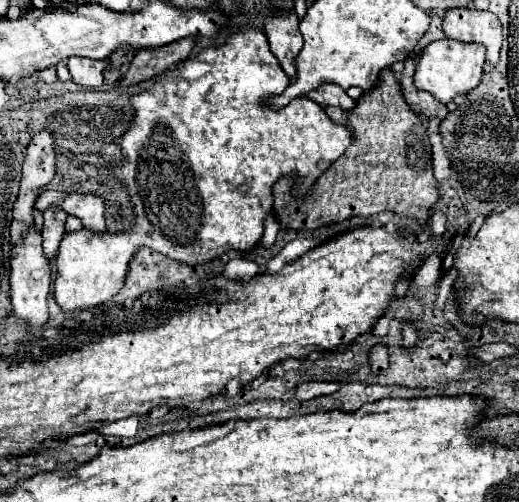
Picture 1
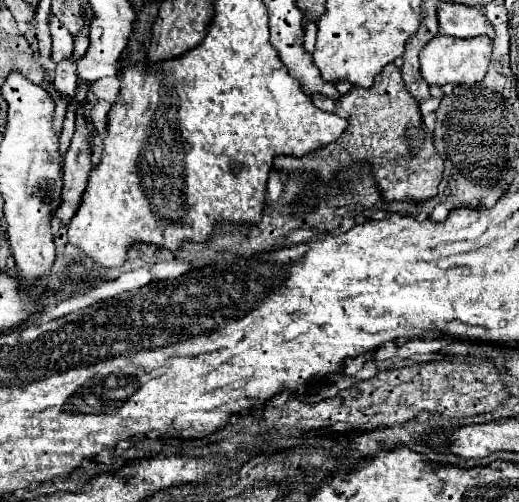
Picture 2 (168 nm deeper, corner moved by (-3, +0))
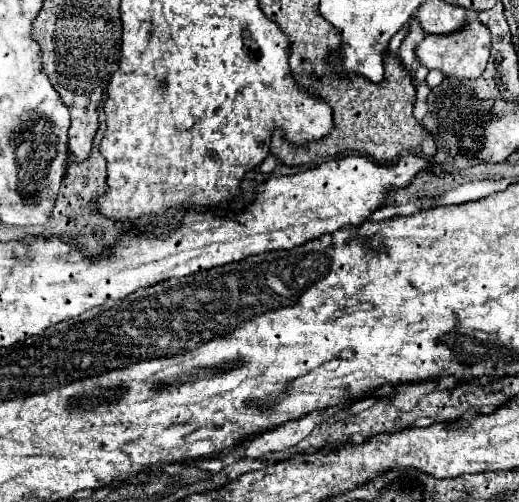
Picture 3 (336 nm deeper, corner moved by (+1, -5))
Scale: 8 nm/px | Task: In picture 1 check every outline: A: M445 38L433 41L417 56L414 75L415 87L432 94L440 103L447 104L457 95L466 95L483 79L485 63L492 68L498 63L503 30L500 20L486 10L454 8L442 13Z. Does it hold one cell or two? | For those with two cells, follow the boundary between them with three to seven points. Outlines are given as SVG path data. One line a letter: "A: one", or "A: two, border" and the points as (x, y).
A: two, border (445, 38), (480, 42), (485, 47), (485, 58), (487, 61)

